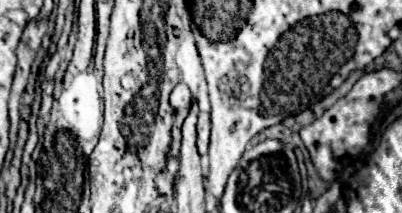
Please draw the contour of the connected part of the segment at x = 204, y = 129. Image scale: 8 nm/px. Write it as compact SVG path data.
M200 112L198 114L198 152L202 156L208 154L208 142L210 142L210 114Z

